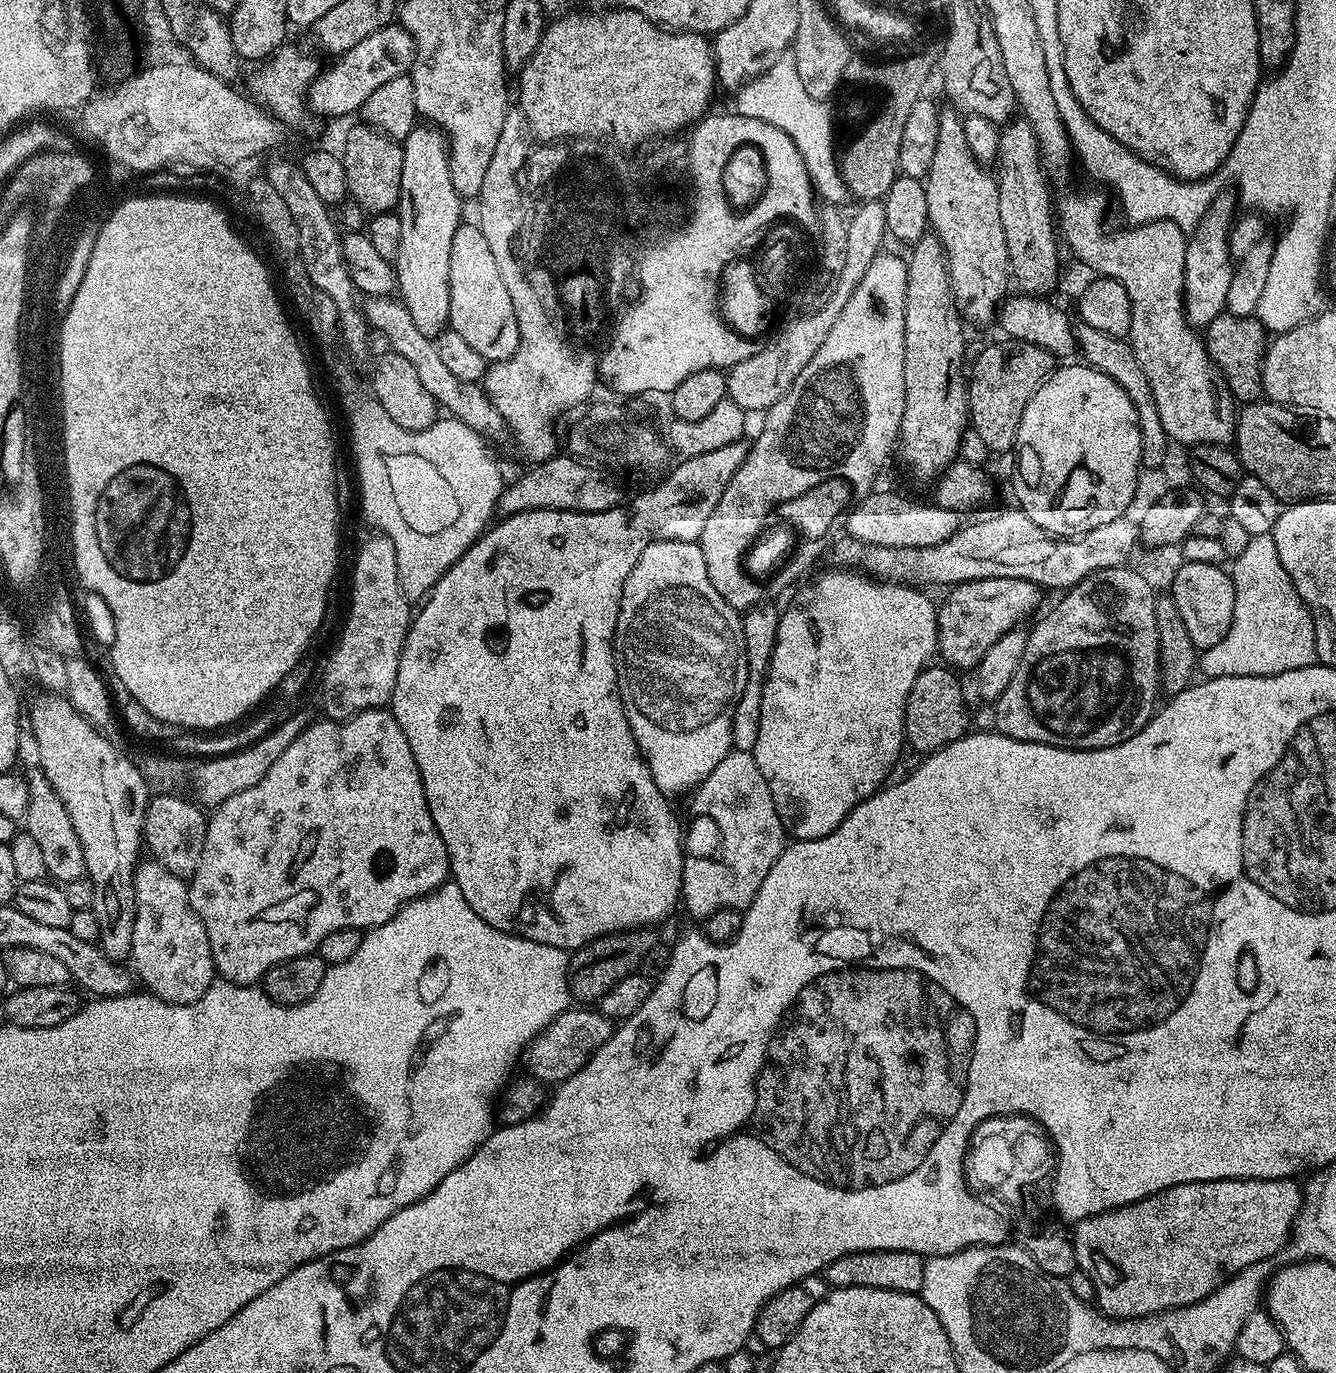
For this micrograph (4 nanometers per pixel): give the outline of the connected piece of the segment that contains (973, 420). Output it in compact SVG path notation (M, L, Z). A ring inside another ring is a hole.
M1000 338L997 344L986 345L977 354L976 361L973 364L971 361L970 371L966 376L970 428L982 438L989 453L1011 453L1015 449L1022 414L1030 398L1053 371L1054 358L1049 352L1042 350L1042 346L1007 338Z

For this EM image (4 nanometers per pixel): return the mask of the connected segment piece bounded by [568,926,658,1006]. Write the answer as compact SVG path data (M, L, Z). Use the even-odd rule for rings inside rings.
M651 927L634 928L627 932L612 932L608 936L599 936L586 946L575 949L570 956L568 970L568 995L573 1001L584 1006L595 1005L622 978L633 975L639 969L646 950L658 943Z

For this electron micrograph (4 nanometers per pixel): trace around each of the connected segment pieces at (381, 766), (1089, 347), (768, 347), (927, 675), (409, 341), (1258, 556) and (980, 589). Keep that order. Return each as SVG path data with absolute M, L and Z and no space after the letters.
M387 707L359 712L349 720L320 718L317 724L316 721L309 723L308 728L302 730L302 734L298 734L298 738L294 738L290 746L286 746L285 752L278 757L278 762L274 762L274 766L270 766L270 770L262 774L262 782L250 786L250 790L242 790L242 794L226 798L215 805L213 812L216 813L208 816L202 862L187 881L188 897L194 914L198 914L202 926L206 926L206 938L210 938L210 950L217 973L235 984L255 985L263 981L265 974L278 966L278 962L315 953L322 938L326 938L326 934L334 934L334 930L367 930L390 922L390 918L398 914L403 904L409 904L420 896L428 896L436 888L441 888L450 876L446 842L442 842L442 834L438 834L434 818L430 818L430 806L426 806L418 762L414 762L410 742L406 742L406 734L402 734L402 726L398 726Z
M1077 323L1074 331L1076 333L1076 347L1083 363L1089 368L1096 368L1102 374L1114 378L1122 390L1126 390L1126 398L1134 402L1134 410L1138 414L1138 426L1142 438L1142 460L1145 465L1156 464L1164 456L1164 447L1170 444L1166 430L1158 418L1158 406L1154 402L1154 394L1150 390L1150 381L1146 379L1146 373L1142 366L1138 366L1138 358L1134 358L1134 350L1129 346L1127 339L1110 334L1102 334L1102 330L1094 330L1094 326L1086 326Z
M797 315L791 322L785 323L775 333L769 344L765 343L746 362L738 362L732 368L727 369L728 395L727 399L733 400L745 413L767 413L769 408L790 390L794 378L802 374L806 362L814 358L818 352L818 346L826 340L826 334L830 332L830 326L836 321L835 315L829 316L800 316Z
M925 667L924 671L918 674L918 678L914 678L914 686L910 686L910 694L906 698L904 738L907 747L920 752L919 754L942 750L950 742L960 739L970 728L970 712L968 716L964 688L956 677L959 675L951 667L943 667Z
M374 296L365 299L362 304L364 317L368 319L368 327L386 334L392 351L402 354L414 371L418 374L418 382L426 386L430 394L434 394L437 405L444 408L449 417L454 420L461 420L466 426L470 426L475 432L485 438L491 438L499 428L505 427L504 419L498 414L498 410L492 405L488 398L487 391L480 384L470 382L458 382L458 377L450 374L446 366L438 359L438 350L435 343L429 337L422 335L410 322L410 310L399 299L389 296Z
M1272 535L1250 536L1249 545L1231 561L1234 618L1230 630L1214 646L1203 649L1198 668L1205 677L1273 676L1317 663L1316 635L1310 610L1302 602L1290 574L1282 570Z
M982 578L968 580L955 585L952 592L939 605L936 621L938 622L938 652L945 656L953 669L975 669L977 662L990 650L1002 634L1011 628L1021 627L1024 619L1040 604L1042 589L1040 585L1026 578Z

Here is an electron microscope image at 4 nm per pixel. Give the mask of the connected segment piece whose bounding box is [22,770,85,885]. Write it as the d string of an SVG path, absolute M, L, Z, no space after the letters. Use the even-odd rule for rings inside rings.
M33 770L32 773L27 773L26 779L30 790L30 806L26 810L22 824L30 838L38 842L46 862L48 876L61 885L81 879L85 875L82 842L78 842L78 834L74 834L74 825L70 822L70 814L66 814L66 806L62 806L62 798L54 794L54 786L50 786L43 772Z

